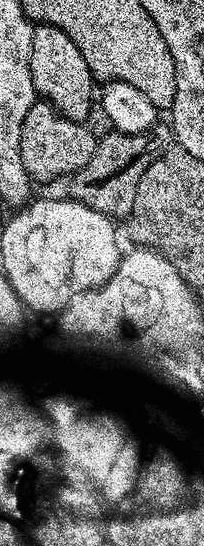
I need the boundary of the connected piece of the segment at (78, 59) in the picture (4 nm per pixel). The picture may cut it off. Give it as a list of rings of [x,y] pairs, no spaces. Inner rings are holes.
[[[46,24],[35,26],[29,68],[33,76],[35,93],[40,99],[50,102],[58,114],[64,114],[69,120],[86,123],[93,105],[91,69],[89,64],[85,64],[85,56],[81,56],[77,44],[73,44],[73,40],[65,36],[62,28]]]

